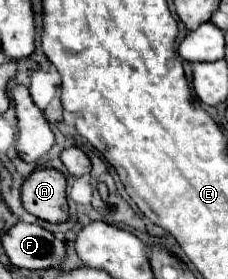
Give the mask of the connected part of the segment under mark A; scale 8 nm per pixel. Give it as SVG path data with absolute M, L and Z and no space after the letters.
M35 169L21 187L23 207L49 223L65 223L69 217L65 199L65 175L57 169Z

